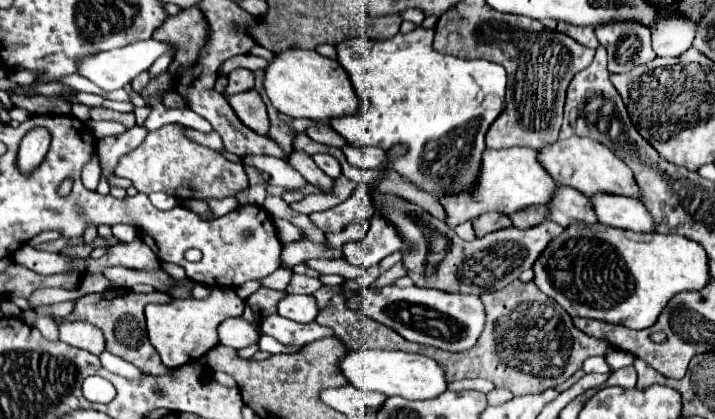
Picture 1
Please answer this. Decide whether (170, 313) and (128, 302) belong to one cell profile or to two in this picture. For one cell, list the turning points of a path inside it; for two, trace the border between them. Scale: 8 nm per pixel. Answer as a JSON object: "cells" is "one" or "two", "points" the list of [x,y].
{"cells":"two","points":[[171,370],[162,363],[158,352],[150,345],[146,331],[145,308],[149,304],[164,305],[173,298]]}

